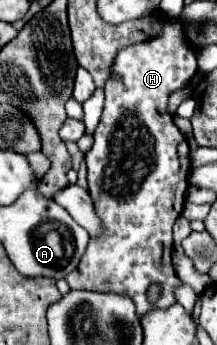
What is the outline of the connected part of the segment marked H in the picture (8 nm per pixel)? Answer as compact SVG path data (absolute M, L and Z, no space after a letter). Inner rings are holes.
M168 20L162 28L162 34L154 40L132 44L122 48L114 60L116 72L122 74L120 82L106 82L106 106L100 118L98 128L94 130L94 144L86 152L88 166L88 192L94 202L96 216L100 218L102 232L90 238L88 248L74 272L66 276L70 288L76 290L94 290L94 292L118 292L130 296L136 304L136 316L142 318L154 308L170 308L176 304L174 292L182 284L178 280L170 254L172 254L172 226L184 208L184 194L188 190L188 172L190 172L190 148L186 138L178 132L172 122L172 116L166 110L168 96L174 90L186 88L192 76L196 74L196 58L192 46L182 34L182 26L176 20ZM152 282L162 284L162 298L156 304L150 304L146 290Z

